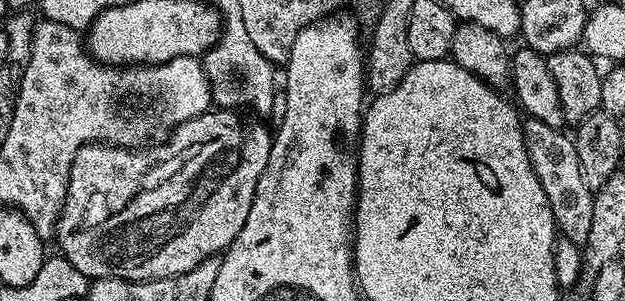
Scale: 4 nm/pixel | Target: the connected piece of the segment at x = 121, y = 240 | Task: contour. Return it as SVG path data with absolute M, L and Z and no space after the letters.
M209 108L204 113L186 120L181 126L177 126L159 144L152 144L147 148L110 146L102 142L91 142L89 146L83 146L78 156L74 156L74 164L68 173L68 187L60 209L60 218L56 221L54 242L60 245L59 253L62 257L89 280L124 278L127 282L149 282L155 278L169 278L178 276L182 272L190 272L190 268L227 250L228 245L238 236L238 232L242 232L242 224L246 224L246 216L250 216L250 204L258 188L258 176L262 176L262 168L266 168L266 160L270 160L273 136L273 131L267 130L262 123L240 122L239 116L231 114L230 110Z

